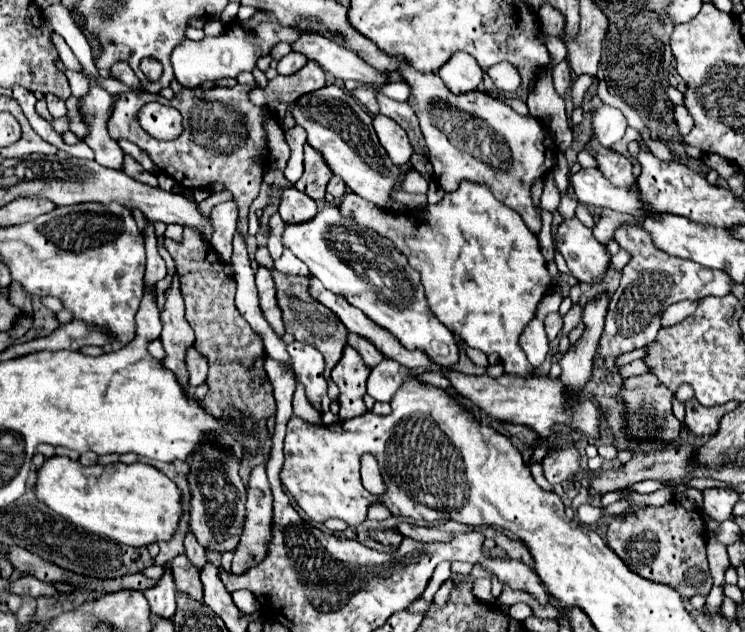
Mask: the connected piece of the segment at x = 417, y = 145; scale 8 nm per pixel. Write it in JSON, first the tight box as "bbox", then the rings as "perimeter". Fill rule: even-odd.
{"bbox":[378,94,428,158],"perimeter":[[[378,94],[378,102],[380,102],[382,114],[392,118],[394,122],[398,122],[408,132],[408,138],[410,138],[410,144],[414,146],[414,152],[428,158],[428,146],[424,142],[424,136],[422,136],[420,126],[418,126],[418,118],[412,112],[410,104],[408,102],[396,102],[384,94]]]}

